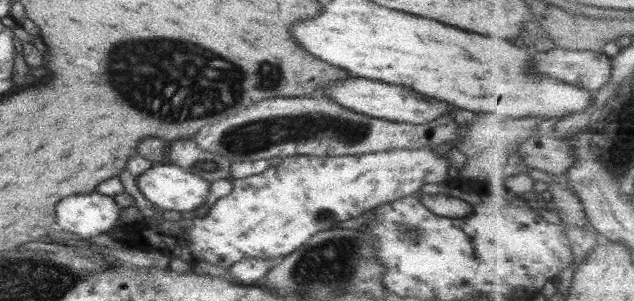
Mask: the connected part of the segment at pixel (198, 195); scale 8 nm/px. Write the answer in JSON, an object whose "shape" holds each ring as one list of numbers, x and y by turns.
{"shape":[[169,162,155,164,135,178,139,190,155,208,191,212,203,206,209,196,209,181]]}

